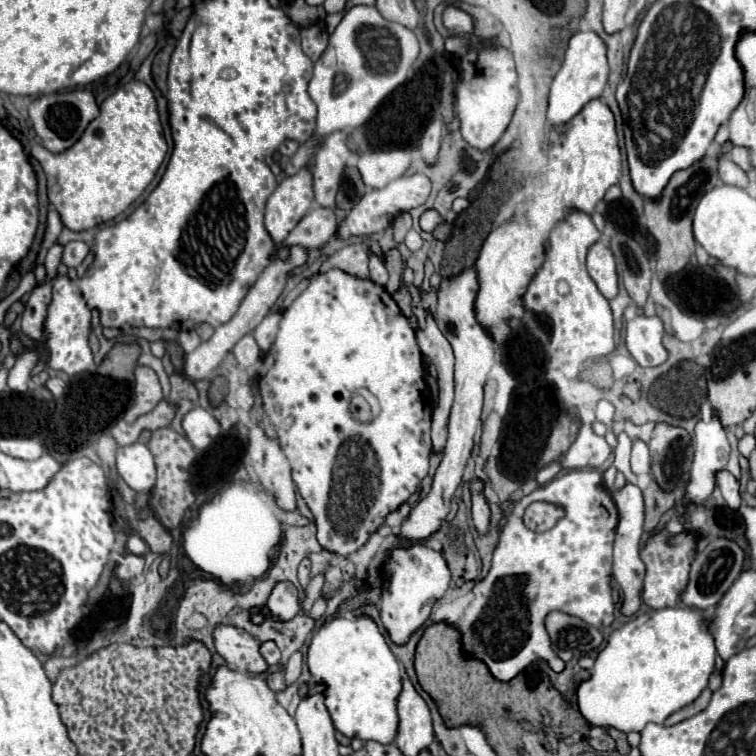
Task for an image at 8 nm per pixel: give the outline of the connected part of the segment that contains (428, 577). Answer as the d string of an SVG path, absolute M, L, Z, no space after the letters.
M411 545L407 549L395 549L387 563L389 585L381 595L381 621L395 645L405 645L409 637L429 619L431 607L441 599L449 587L449 569L441 553L427 545Z

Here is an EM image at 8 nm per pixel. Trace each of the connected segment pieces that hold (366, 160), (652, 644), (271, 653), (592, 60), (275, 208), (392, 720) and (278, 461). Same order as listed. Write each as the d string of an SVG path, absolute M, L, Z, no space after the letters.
M391 149L391 151L373 151L359 157L357 169L363 177L365 187L381 189L389 181L401 177L409 167L411 151L409 149Z
M665 607L637 615L609 635L607 645L595 659L591 677L577 687L577 707L591 727L613 727L623 733L641 731L647 723L663 723L671 713L693 703L707 687L707 679L715 669L715 657L715 643L707 631L703 611L695 607Z
M263 641L261 643L261 655L263 655L263 659L267 661L267 665L277 665L279 663L279 659L281 659L281 651L277 649L277 645L275 645L275 641Z
M577 31L575 35L571 35L563 65L551 83L547 123L549 125L563 125L563 123L567 123L567 119L577 115L585 103L601 97L603 87L607 83L607 75L609 75L609 65L607 65L605 41L595 31Z
M307 167L291 177L285 177L267 199L265 227L271 237L277 243L285 241L291 227L295 227L295 223L299 223L299 219L311 209L313 201L313 175Z
M335 617L321 627L309 647L309 671L315 683L325 683L325 705L335 729L345 737L393 743L397 735L397 697L401 693L399 663L385 637L369 617L353 621Z
M265 435L255 441L249 441L247 455L263 487L269 493L275 493L277 505L285 511L293 511L297 507L295 487L291 481L289 461L281 451L279 441L269 439Z

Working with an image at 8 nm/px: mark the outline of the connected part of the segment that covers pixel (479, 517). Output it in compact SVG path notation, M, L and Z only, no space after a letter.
M475 479L471 483L471 491L473 491L473 507L471 507L471 515L473 515L473 525L479 533L485 533L489 529L489 505L487 499L483 497L483 483L479 479Z

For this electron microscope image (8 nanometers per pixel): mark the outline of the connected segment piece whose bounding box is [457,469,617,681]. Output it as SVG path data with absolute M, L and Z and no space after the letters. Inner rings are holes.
M593 469L565 471L557 475L549 485L537 487L531 495L523 497L511 511L499 535L487 577L477 581L477 585L473 587L475 599L465 609L463 619L457 623L457 629L463 635L463 651L469 653L471 657L485 661L493 677L499 681L513 679L535 659L543 659L551 665L553 671L561 671L565 663L551 651L551 641L543 627L543 617L549 611L563 611L567 615L583 619L593 627L609 627L613 623L615 603L611 597L609 579L611 579L615 523L617 523L615 503L601 485L601 473ZM535 501L545 501L565 511L565 515L555 523L555 527L545 533L535 533L523 525L523 513Z

